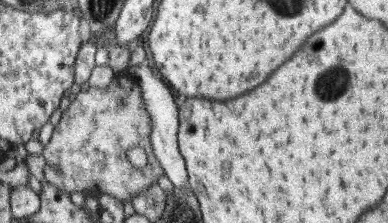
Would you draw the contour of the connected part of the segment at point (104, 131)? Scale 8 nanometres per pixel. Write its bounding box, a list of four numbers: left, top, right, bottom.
[42,72,164,202]

